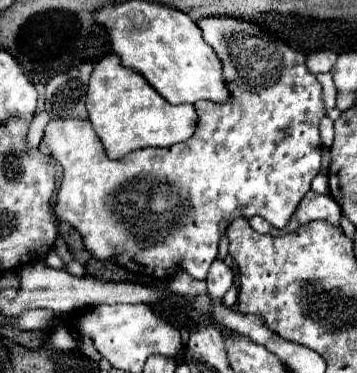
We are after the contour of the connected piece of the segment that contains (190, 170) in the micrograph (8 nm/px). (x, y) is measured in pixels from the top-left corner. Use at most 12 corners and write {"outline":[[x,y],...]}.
{"outline":[[197,22],[227,104],[109,160],[51,120],[55,216],[101,262],[205,280],[237,216],[285,228],[321,168],[305,54]]}

